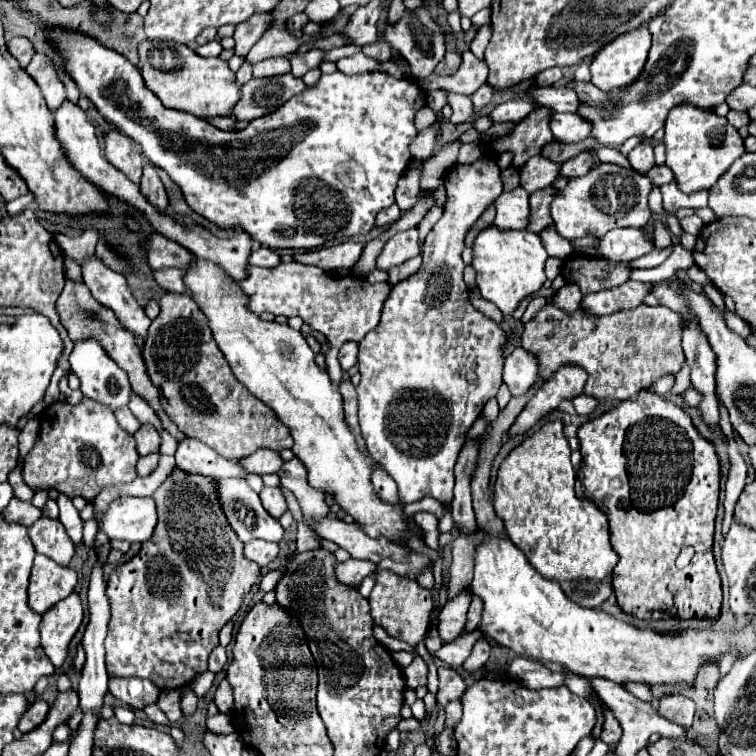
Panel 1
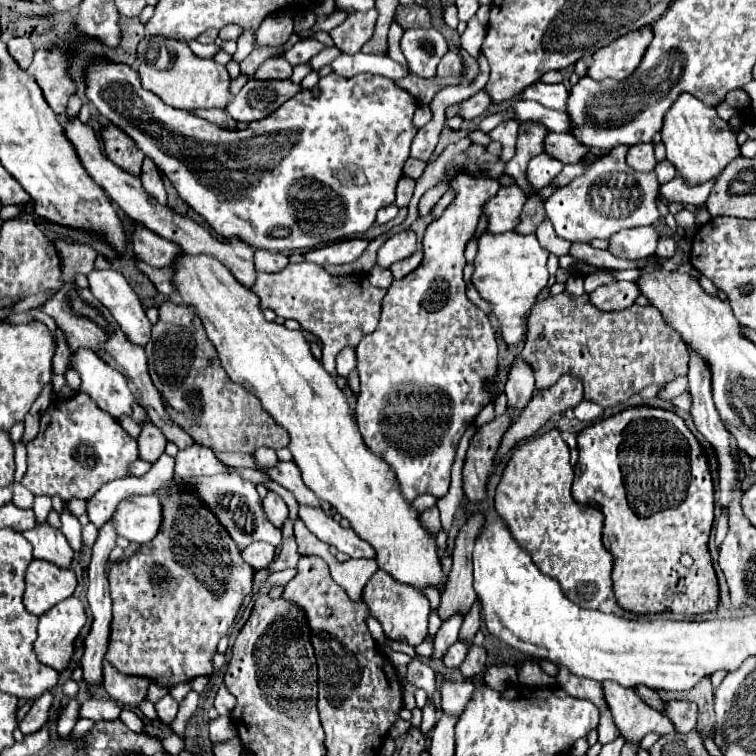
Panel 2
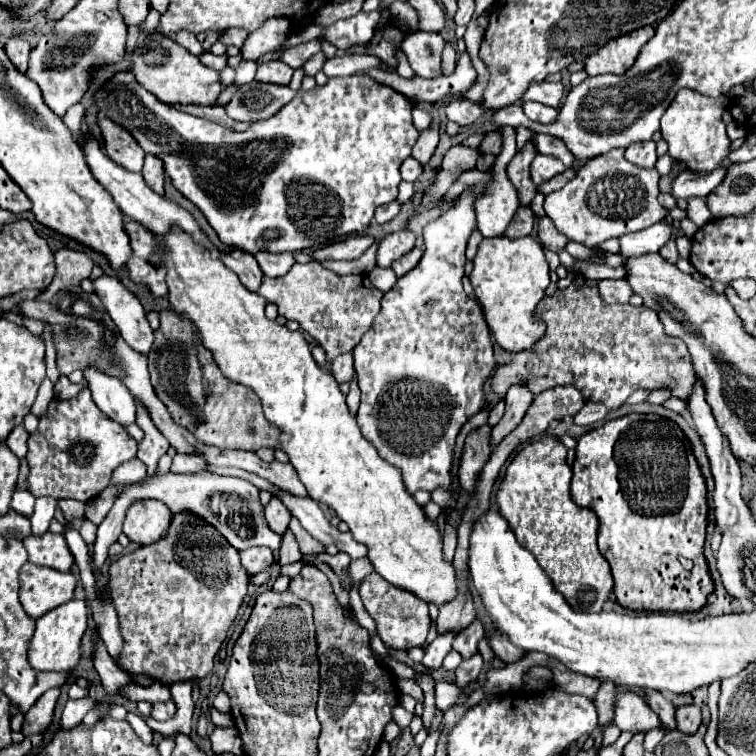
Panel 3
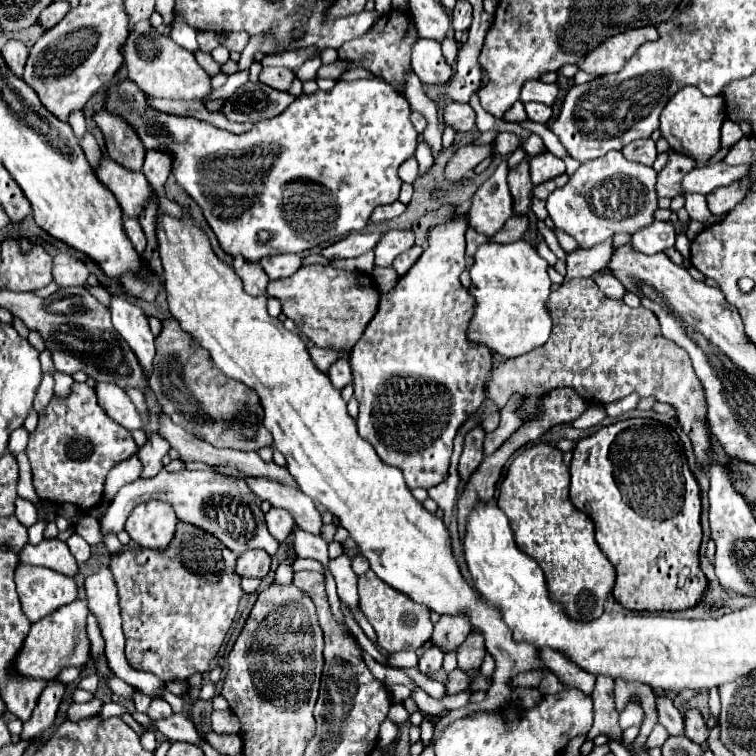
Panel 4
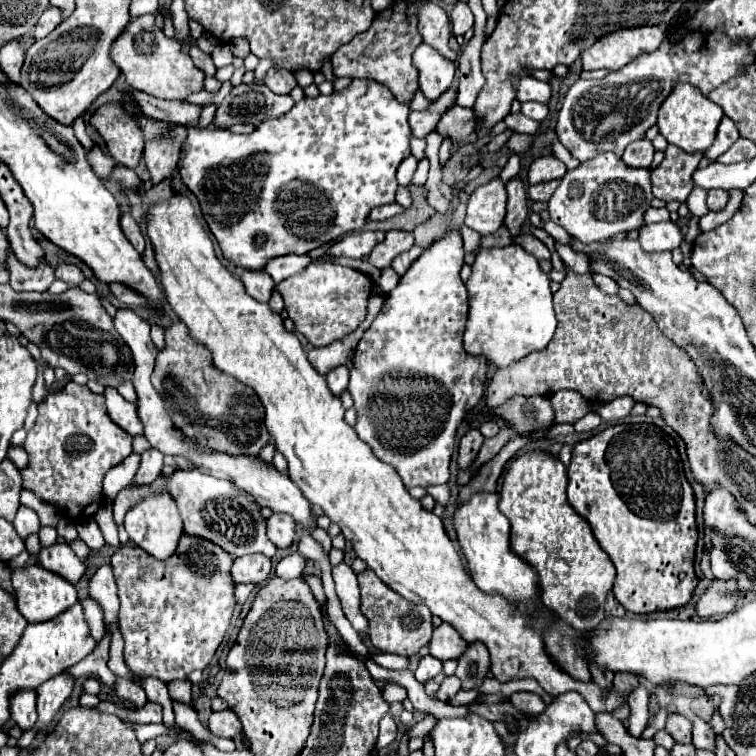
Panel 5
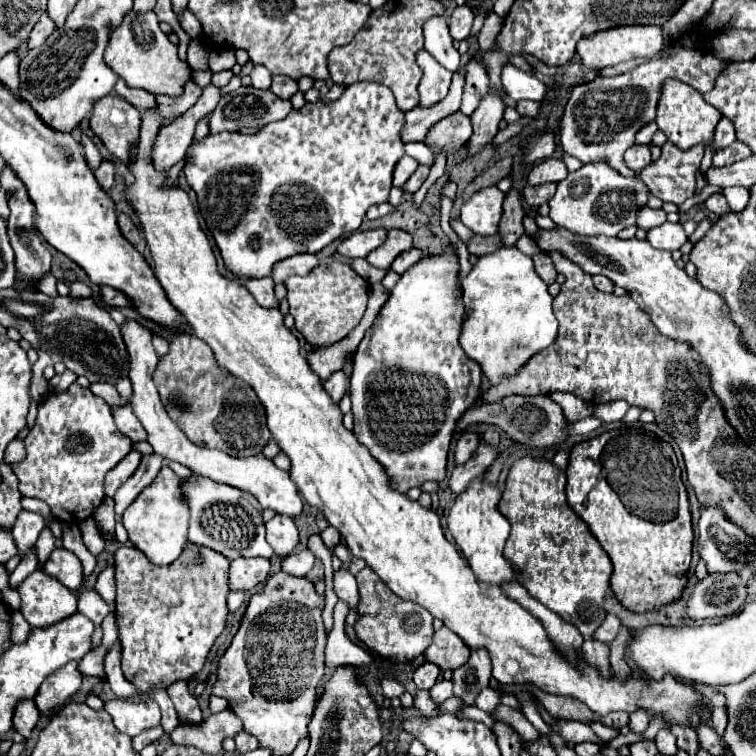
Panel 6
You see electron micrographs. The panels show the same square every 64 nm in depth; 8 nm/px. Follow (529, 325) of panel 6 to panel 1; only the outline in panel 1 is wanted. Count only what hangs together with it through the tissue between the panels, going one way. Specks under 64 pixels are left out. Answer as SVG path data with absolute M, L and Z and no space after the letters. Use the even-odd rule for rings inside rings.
M492 224L478 232L472 250L474 250L472 266L476 270L476 284L480 288L480 294L486 300L494 302L504 316L512 314L524 296L540 290L540 286L546 280L544 262L548 254L542 246L540 236L534 232L500 230Z

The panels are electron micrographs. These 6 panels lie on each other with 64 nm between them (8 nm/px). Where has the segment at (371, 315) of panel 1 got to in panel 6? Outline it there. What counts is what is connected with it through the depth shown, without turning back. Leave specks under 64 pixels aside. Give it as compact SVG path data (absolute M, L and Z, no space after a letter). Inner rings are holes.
M346 262L316 266L306 276L292 276L286 280L290 314L296 320L296 330L312 346L330 346L344 338L358 326L364 316L368 300L368 282L358 276Z

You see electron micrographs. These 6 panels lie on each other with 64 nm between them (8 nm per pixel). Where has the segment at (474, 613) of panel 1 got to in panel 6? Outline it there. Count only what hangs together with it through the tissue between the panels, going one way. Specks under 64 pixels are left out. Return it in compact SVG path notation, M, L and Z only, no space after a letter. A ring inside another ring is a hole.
M476 648L464 666L454 670L454 696L464 700L464 706L474 704L474 698L490 682L490 656L486 650Z

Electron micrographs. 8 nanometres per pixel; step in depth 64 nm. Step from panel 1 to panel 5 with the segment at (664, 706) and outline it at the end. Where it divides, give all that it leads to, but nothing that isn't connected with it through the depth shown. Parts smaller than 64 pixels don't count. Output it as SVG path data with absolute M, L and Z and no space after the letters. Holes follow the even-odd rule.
M696 716L692 722L692 744L702 750L714 750L714 738L716 734L712 732L710 724L704 722L700 716Z

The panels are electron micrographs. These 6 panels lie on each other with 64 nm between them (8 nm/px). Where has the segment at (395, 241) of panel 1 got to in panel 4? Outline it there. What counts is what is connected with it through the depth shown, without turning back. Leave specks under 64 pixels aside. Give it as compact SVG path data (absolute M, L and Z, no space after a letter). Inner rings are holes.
M390 230L386 232L374 248L376 266L392 266L394 258L414 246L412 230Z

